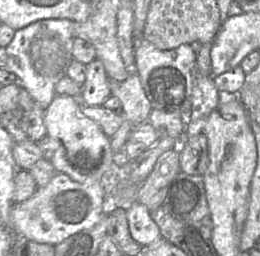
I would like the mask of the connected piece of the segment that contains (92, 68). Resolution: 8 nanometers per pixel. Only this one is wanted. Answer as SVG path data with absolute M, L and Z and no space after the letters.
M95 58L86 64L86 78L79 99L88 106L101 107L109 96L111 96L110 78L102 61Z

